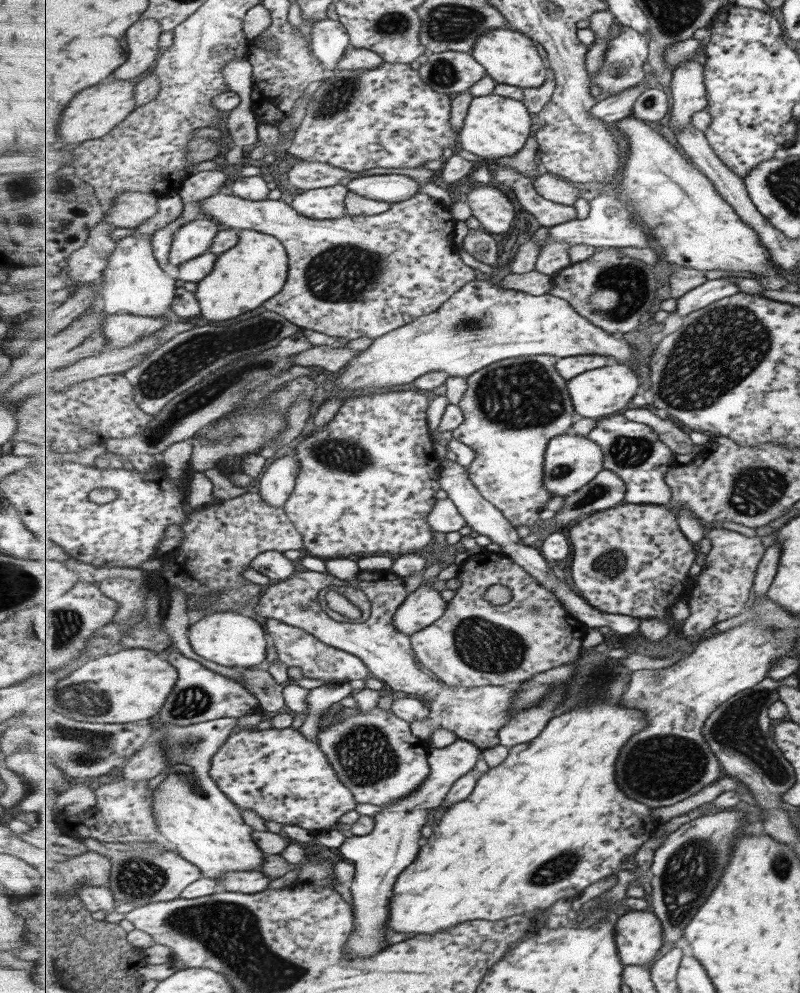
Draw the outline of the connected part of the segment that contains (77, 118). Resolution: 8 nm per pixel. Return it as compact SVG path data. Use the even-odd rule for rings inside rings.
M113 78L113 82L103 82L93 88L87 88L87 92L81 92L75 96L75 104L67 108L67 116L63 116L63 130L60 130L59 145L70 147L73 143L85 143L95 139L101 139L127 120L137 110L135 99L137 81Z

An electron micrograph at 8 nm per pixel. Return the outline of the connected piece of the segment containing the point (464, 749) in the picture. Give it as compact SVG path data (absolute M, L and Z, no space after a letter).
M459 738L451 747L441 749L432 746L431 774L423 782L423 786L403 800L385 804L374 816L375 828L371 834L347 835L347 841L339 847L340 854L357 867L354 882L348 886L353 899L355 924L353 934L347 942L347 953L353 953L355 957L369 957L391 946L385 941L383 933L389 927L387 921L391 917L391 895L395 892L399 874L407 866L411 866L419 854L421 828L427 824L427 812L435 806L442 806L453 784L475 768L481 754L483 751L477 745Z

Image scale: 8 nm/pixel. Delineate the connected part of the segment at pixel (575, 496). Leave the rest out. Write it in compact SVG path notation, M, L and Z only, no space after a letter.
M603 469L586 487L564 498L563 506L555 514L555 522L567 526L584 514L604 511L619 506L626 500L627 487L623 477Z

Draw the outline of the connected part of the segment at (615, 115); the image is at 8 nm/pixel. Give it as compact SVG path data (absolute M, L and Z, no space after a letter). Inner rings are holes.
M645 85L632 88L632 90L623 90L617 95L611 95L602 101L597 102L594 108L591 108L593 117L599 117L603 121L617 122L623 118L632 115L635 102L642 92L647 90Z

